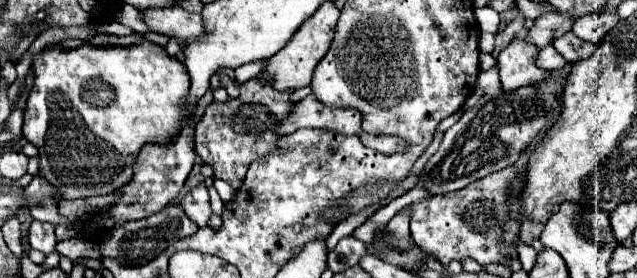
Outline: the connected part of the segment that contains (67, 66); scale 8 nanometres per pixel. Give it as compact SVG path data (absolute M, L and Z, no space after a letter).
M142 40L140 44L134 44L134 46L110 46L110 48L84 44L78 48L70 48L70 50L64 50L62 46L52 44L52 46L46 46L46 50L32 56L32 72L34 72L34 86L32 86L28 100L26 100L22 132L24 132L24 138L38 148L38 152L40 152L40 156L38 156L40 158L40 172L38 174L58 190L58 198L76 200L76 198L104 196L104 194L120 190L132 178L132 166L136 162L140 148L146 142L156 142L156 144L168 142L174 134L178 134L178 130L182 128L182 122L186 120L186 108L182 106L182 100L186 98L188 88L190 88L188 70L182 62L178 62L176 58L170 58L162 46L158 46L150 40Z

